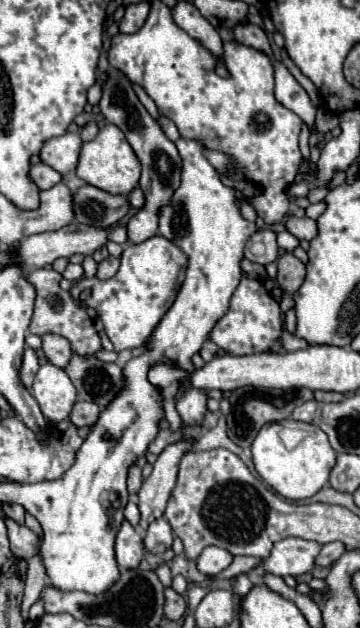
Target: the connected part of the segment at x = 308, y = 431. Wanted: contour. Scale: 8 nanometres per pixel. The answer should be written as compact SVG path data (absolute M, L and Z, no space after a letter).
M284 420L268 423L252 443L252 461L256 473L282 497L298 501L316 495L330 477L336 463L336 451L330 447L326 433L316 425Z

